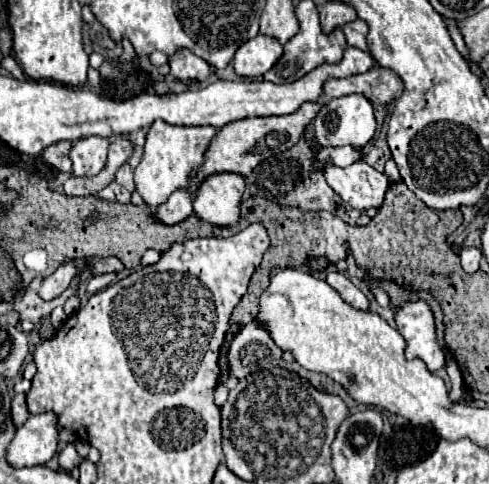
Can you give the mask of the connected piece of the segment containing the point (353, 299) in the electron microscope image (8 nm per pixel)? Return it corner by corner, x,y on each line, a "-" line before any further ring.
331,272
331,274
327,274
327,284
333,286
339,292
339,296
347,304
351,304
353,308
357,308
357,310
369,310
367,296
347,276
343,276
339,272

